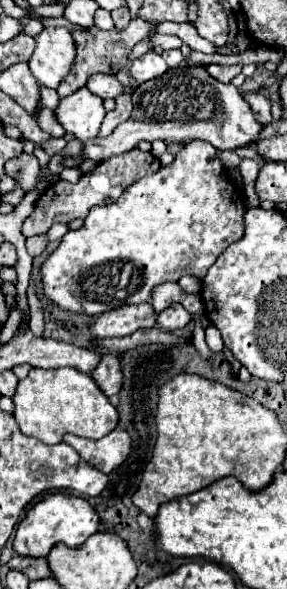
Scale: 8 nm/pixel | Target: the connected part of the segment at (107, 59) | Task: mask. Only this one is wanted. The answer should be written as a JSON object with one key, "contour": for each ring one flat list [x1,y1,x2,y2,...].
{"contour":[[134,18,126,30,112,28,108,32,104,32,96,26,90,26,86,30,82,30,82,28,74,30,72,36,74,36,76,46,78,46,78,58,76,58,72,72,58,86,60,98,64,98,64,96,80,90,82,86,86,86,86,80,94,74,116,74,116,72,120,72,128,64,128,56,130,56,130,50,134,48,134,44,138,44,146,34,150,34,150,24,146,24,146,20,142,20,142,18]]}

